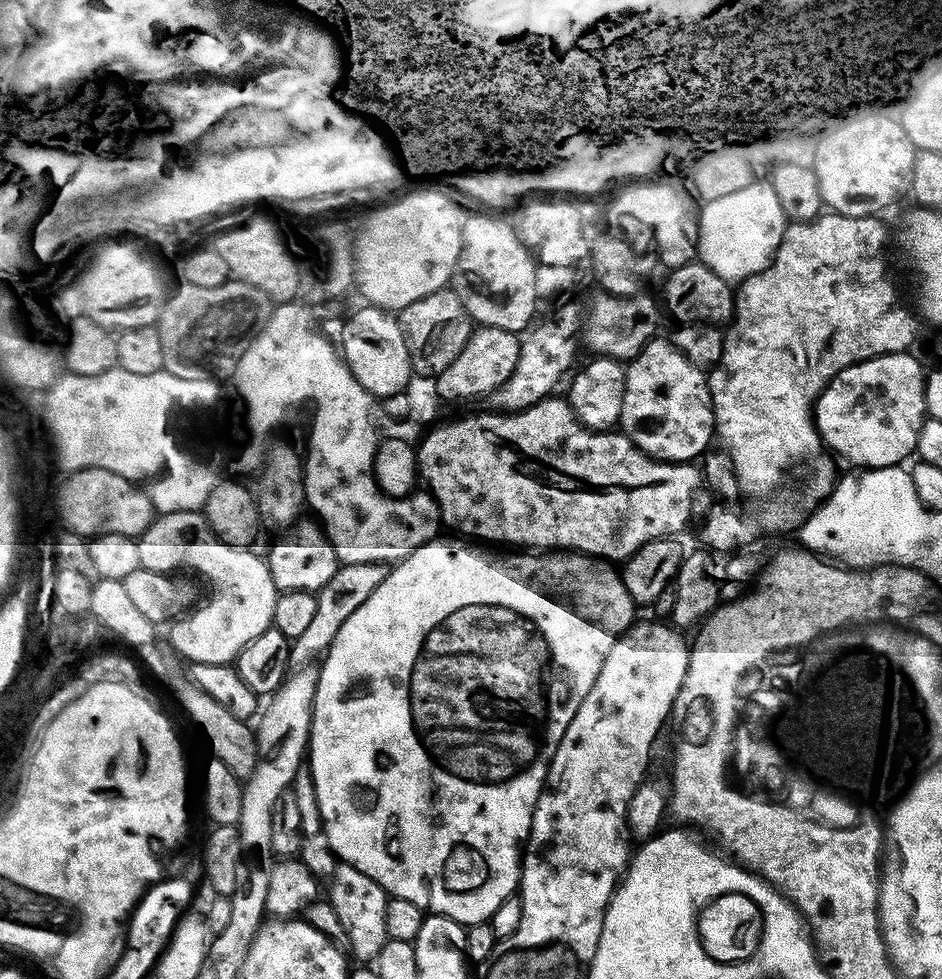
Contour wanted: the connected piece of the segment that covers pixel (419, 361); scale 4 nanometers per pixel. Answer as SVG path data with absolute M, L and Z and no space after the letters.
M448 286L440 288L434 294L426 294L426 298L418 298L418 302L410 302L410 306L400 309L398 319L408 347L412 370L417 377L438 378L442 370L446 370L446 366L450 366L450 362L462 354L462 346L466 346L474 327L466 306L462 306L456 291Z

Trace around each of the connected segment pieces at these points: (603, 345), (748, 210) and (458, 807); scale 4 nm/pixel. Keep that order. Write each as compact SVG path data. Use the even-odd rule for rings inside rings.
M599 294L592 300L592 325L585 327L582 340L592 354L609 356L612 360L630 362L657 335L660 328L662 308L645 294L630 297Z
M753 182L737 193L726 194L723 198L708 200L703 203L698 214L700 234L697 236L697 253L701 263L714 270L719 277L731 284L738 284L768 267L781 244L782 234L788 225L784 214L785 205L769 183Z
M437 538L437 539L435 539L435 540L433 540L433 541L432 541L432 543L430 543L430 544L423 544L423 545L422 545L422 546L421 546L421 547L420 547L420 548L415 548L415 549L414 549L414 551L413 551L413 552L411 552L411 554L409 554L409 556L407 556L407 557L406 557L406 559L405 559L405 560L402 560L402 561L399 561L399 563L397 563L397 564L396 564L396 565L395 565L395 567L393 567L393 568L392 568L392 569L391 569L391 571L389 571L389 573L388 573L388 577L387 577L387 578L386 578L386 579L384 579L384 580L383 580L383 582L381 582L381 583L380 583L380 584L379 584L379 585L378 585L378 586L377 586L377 588L374 588L374 589L372 589L372 593L371 593L371 594L370 594L370 598L366 598L366 602L362 602L362 606L358 606L358 610L354 610L354 614L350 614L350 618L346 618L346 622L345 622L345 623L344 623L344 625L343 625L343 626L342 626L342 630L338 630L338 634L337 634L337 635L336 635L336 637L335 637L335 638L334 638L334 642L333 642L333 643L332 643L332 644L331 644L331 645L330 645L330 647L329 647L329 648L328 648L328 650L327 650L327 652L325 652L325 653L324 653L324 654L323 654L323 656L322 656L322 662L324 662L324 665L322 665L322 666L321 666L321 665L319 665L319 668L318 668L318 671L319 671L319 674L320 674L320 677L319 677L319 678L318 678L318 682L317 682L317 683L316 683L316 693L315 693L315 694L314 694L314 702L313 702L313 703L312 703L312 729L311 729L311 730L310 730L310 734L309 734L309 735L308 735L308 750L307 750L307 753L306 753L306 764L307 764L307 767L308 767L308 768L309 768L309 769L310 769L310 771L311 771L311 774L312 774L312 781L313 781L313 782L314 782L314 788L315 788L315 790L316 790L316 793L317 793L317 794L318 794L318 804L319 804L319 806L320 806L320 813L321 813L321 814L322 814L322 822L323 822L323 823L324 823L324 829L325 829L325 830L326 830L326 834L327 834L327 835L328 835L328 837L329 837L329 838L330 838L330 846L331 846L331 847L332 847L332 852L333 852L333 854L335 854L335 855L336 855L336 857L338 857L338 858L339 858L339 859L340 859L340 860L341 860L341 861L343 861L343 863L346 863L346 864L353 864L353 866L354 866L354 867L355 867L355 868L357 868L357 869L358 869L358 870L362 870L362 874L366 874L366 875L367 875L367 876L369 876L369 877L370 877L370 878L374 878L374 882L378 882L378 883L379 883L379 884L381 884L381 886L382 886L382 887L384 887L384 891L385 891L385 892L387 892L387 893L388 893L388 895L389 895L389 897L393 897L393 896L397 896L397 897L398 897L398 898L406 898L406 902L414 902L414 903L415 903L415 904L417 904L417 905L418 905L418 906L419 906L419 907L420 907L420 908L423 908L423 909L425 909L425 910L427 910L427 911L428 911L428 912L429 912L429 913L432 913L432 914L435 914L435 915L438 915L438 916L445 916L445 917L446 917L446 918L450 918L450 919L451 919L451 920L457 920L457 922L459 922L459 923L460 923L460 924L462 924L462 925L465 925L465 926L467 926L467 925L470 925L470 924L482 924L482 923L485 923L485 922L488 922L488 921L491 921L491 919L492 919L492 915L493 915L493 914L494 914L494 910L498 910L498 906L502 906L502 902L506 902L506 898L510 898L510 897L511 897L511 896L512 896L512 895L513 895L513 894L514 894L514 893L515 893L515 892L516 892L516 891L517 891L517 888L518 888L518 885L519 885L519 883L520 883L520 874L521 874L521 871L522 871L522 845L523 845L523 844L524 844L524 843L525 843L525 841L527 841L527 839L528 839L528 833L529 833L529 832L531 832L531 830L532 830L532 811L533 811L533 810L534 810L534 809L536 809L536 799L538 799L538 797L540 797L540 793L541 793L541 792L543 792L543 791L544 791L544 789L545 789L545 787L546 787L546 781L547 781L547 779L548 779L548 767L550 767L550 766L551 766L551 764L552 764L552 759L553 759L553 758L554 758L554 754L555 754L555 753L556 753L556 751L557 751L557 750L558 750L558 746L559 746L559 745L560 745L560 743L561 743L561 742L562 742L562 738L563 738L563 737L564 737L564 735L565 735L565 734L566 734L566 730L567 730L567 729L568 729L568 727L569 727L569 726L570 726L570 722L571 722L571 721L572 721L572 719L573 719L573 718L574 718L574 714L578 714L578 706L579 706L579 705L580 705L580 703L582 703L582 702L583 702L583 700L584 700L584 699L585 699L585 698L586 698L586 694L590 694L590 686L594 686L594 682L595 682L595 681L596 681L596 679L597 679L597 678L598 678L598 670L602 670L602 662L603 662L603 661L604 661L604 659L605 659L605 658L606 658L606 654L610 654L610 646L614 646L614 642L615 642L615 641L616 641L616 640L618 640L618 639L620 639L620 637L621 637L621 636L623 636L623 635L624 635L624 633L625 633L625 632L627 632L627 631L628 631L628 629L629 629L629 628L631 628L631 627L632 627L632 625L633 625L633 623L634 623L634 617L632 617L632 611L634 611L634 605L633 605L633 603L632 603L632 599L631 599L631 598L630 598L630 594L629 594L629 593L628 593L628 591L627 591L627 590L626 590L626 586L625 586L625 585L624 585L624 582L623 582L623 579L622 579L622 576L621 576L621 573L620 573L620 572L619 572L619 571L617 571L617 569L616 569L616 572L615 572L615 570L614 570L614 569L612 569L612 568L615 568L615 567L613 567L613 565L612 565L612 564L611 564L611 563L608 563L608 562L601 562L601 561L600 561L600 560L599 560L599 559L596 559L596 558L593 558L593 557L590 557L590 556L586 556L586 555L583 555L583 554L512 554L512 555L516 555L516 556L495 556L495 554L494 554L494 553L492 553L492 552L495 552L495 551L492 551L492 550L485 550L485 549L484 549L484 548L483 548L483 547L480 547L480 546L473 546L473 545L472 545L472 544L471 544L471 543L468 543L468 542L460 542L460 543L464 543L464 544L447 544L447 542L446 542L446 541L444 541L444 540L443 540L443 538Z

